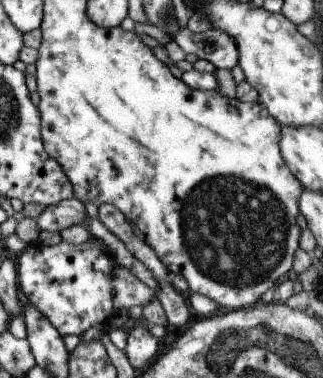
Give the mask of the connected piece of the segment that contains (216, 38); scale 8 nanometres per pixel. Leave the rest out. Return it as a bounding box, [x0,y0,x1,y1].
[170,28,237,69]

